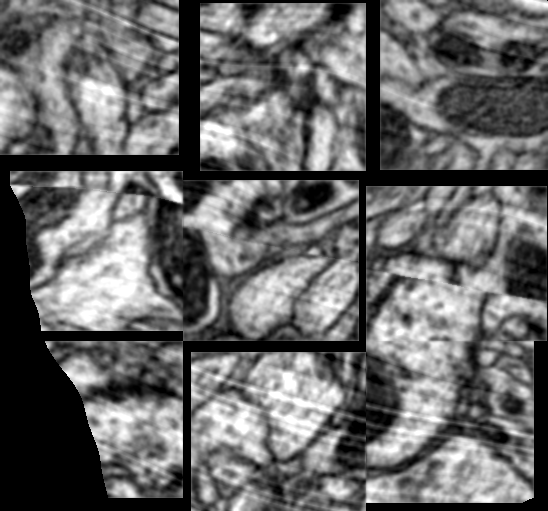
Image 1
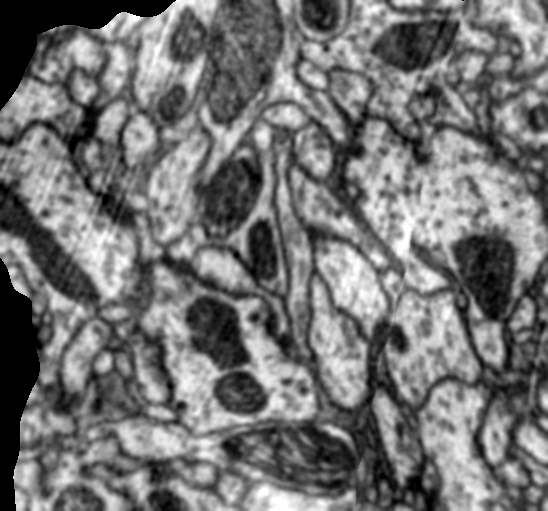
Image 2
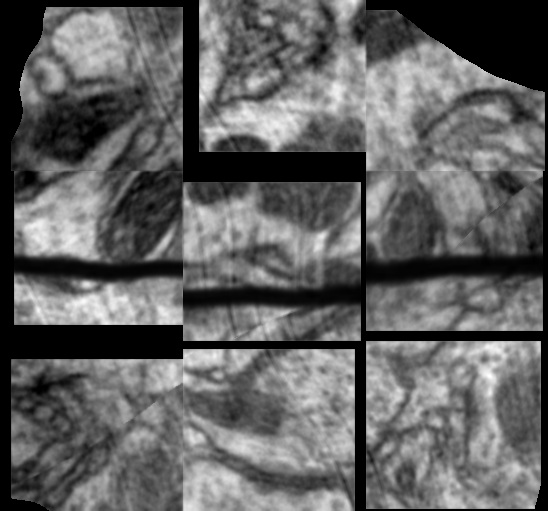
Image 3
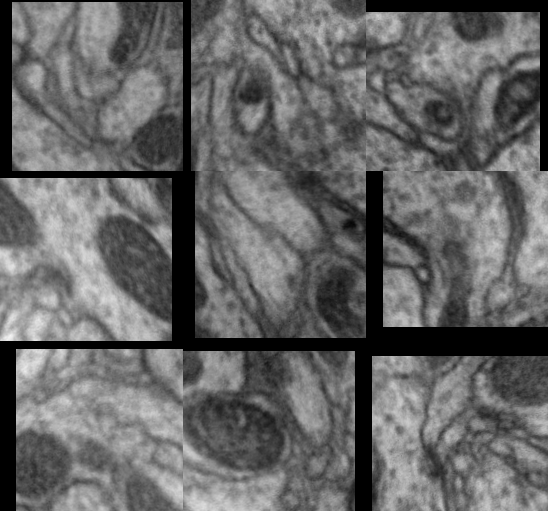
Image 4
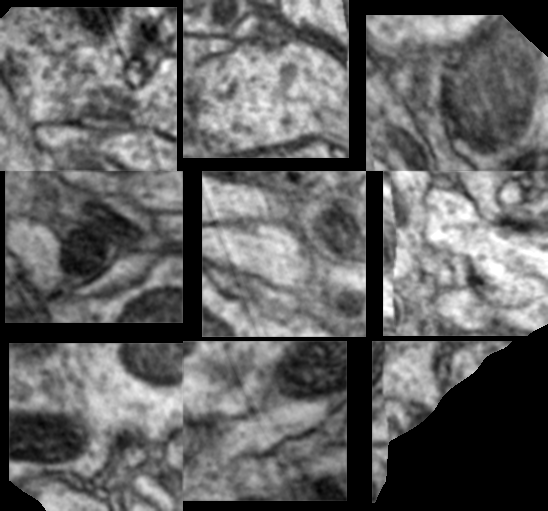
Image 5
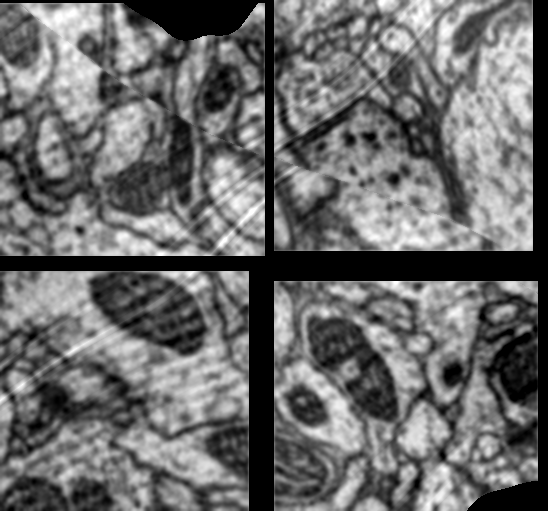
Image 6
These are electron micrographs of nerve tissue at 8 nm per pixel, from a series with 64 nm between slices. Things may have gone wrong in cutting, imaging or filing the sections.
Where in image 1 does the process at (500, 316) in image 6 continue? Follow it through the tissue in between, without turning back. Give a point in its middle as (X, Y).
(341, 488)

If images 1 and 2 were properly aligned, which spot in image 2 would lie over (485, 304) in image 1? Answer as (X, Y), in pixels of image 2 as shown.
(396, 129)

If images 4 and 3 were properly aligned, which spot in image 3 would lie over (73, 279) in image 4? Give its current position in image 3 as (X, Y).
(317, 67)

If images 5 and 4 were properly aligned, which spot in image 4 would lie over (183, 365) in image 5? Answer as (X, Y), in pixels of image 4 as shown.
(156, 322)

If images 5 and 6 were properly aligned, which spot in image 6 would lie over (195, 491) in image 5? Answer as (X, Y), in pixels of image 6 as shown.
(70, 446)

